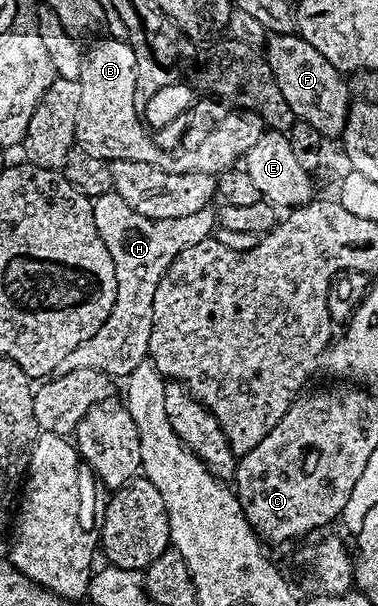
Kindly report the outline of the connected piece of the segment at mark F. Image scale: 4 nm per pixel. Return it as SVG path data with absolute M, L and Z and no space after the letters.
M296 33L272 35L267 42L267 57L271 72L279 84L279 92L283 92L287 104L291 104L294 119L311 124L311 128L319 128L319 132L329 140L333 140L336 134L337 137L344 135L351 95L342 71L336 70Z

